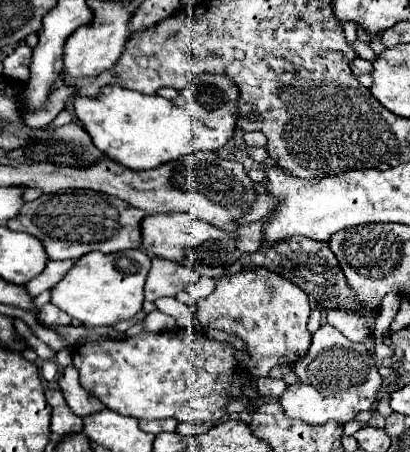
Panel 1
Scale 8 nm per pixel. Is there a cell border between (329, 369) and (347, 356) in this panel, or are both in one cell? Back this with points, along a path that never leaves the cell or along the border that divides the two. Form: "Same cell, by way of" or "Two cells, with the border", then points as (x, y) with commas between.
Same cell, by way of (339, 366)

